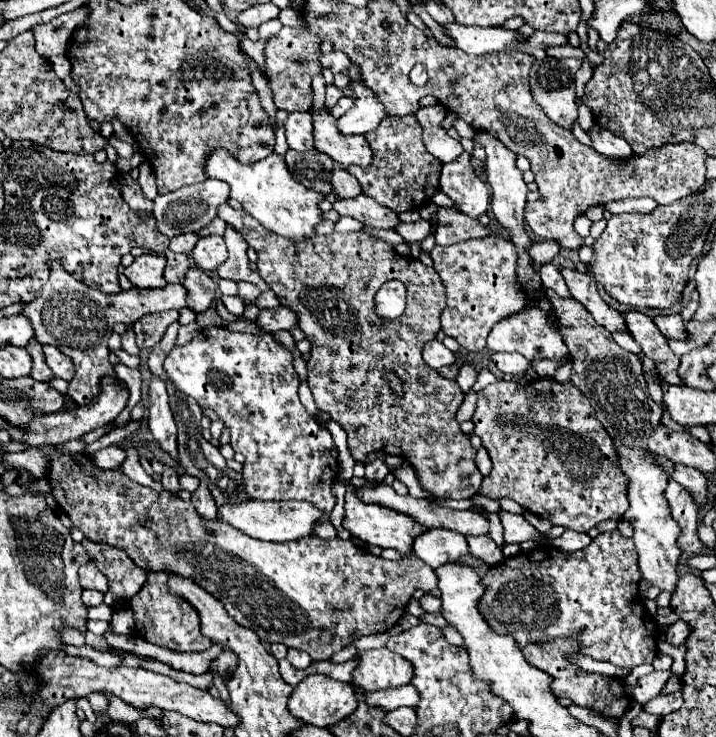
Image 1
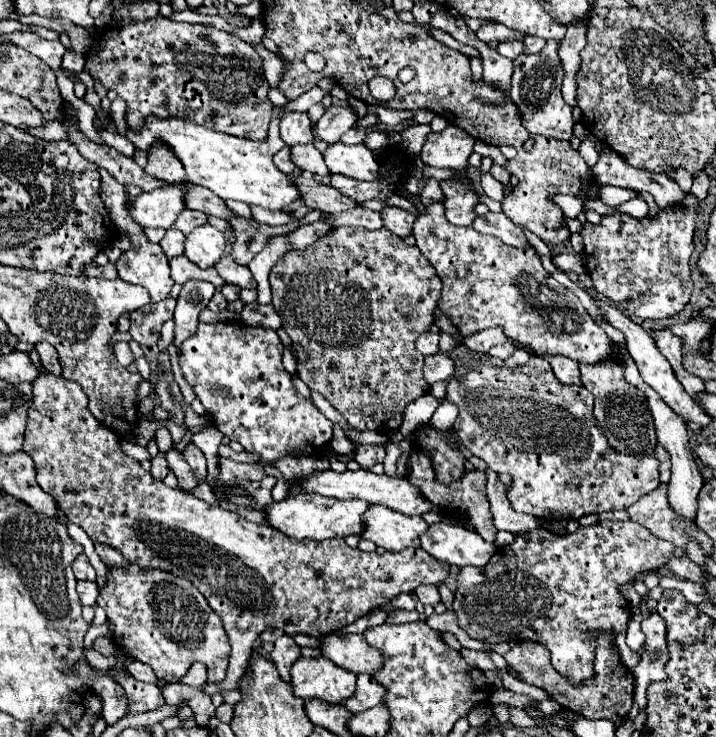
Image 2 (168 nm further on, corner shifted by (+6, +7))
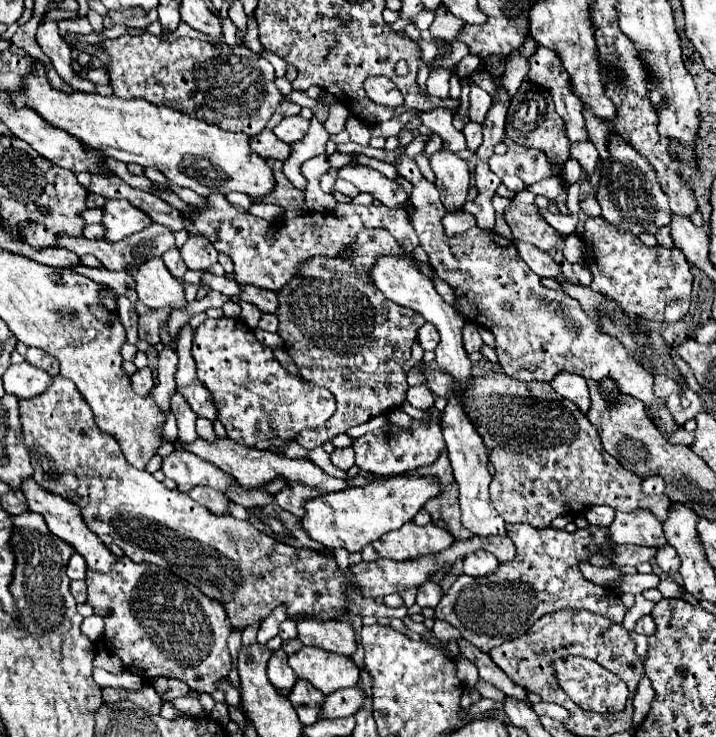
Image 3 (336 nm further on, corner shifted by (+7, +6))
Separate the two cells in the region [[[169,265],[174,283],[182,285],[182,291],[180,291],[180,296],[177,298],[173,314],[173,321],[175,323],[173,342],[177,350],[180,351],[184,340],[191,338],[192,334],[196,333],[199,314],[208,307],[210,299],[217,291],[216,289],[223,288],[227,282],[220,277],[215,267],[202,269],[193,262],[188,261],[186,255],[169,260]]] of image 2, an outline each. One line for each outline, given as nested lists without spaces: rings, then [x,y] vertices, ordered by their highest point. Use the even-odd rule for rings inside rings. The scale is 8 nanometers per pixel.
[[[186,255],[169,260],[171,277],[176,284],[185,284],[188,280],[202,280],[213,284],[215,288],[223,288],[225,282],[215,267],[202,269],[193,262],[188,261]]]
[[[188,280],[182,285],[182,291],[177,298],[173,321],[174,346],[180,351],[184,340],[196,333],[199,323],[199,314],[208,307],[210,299],[216,293],[215,286],[207,281]]]

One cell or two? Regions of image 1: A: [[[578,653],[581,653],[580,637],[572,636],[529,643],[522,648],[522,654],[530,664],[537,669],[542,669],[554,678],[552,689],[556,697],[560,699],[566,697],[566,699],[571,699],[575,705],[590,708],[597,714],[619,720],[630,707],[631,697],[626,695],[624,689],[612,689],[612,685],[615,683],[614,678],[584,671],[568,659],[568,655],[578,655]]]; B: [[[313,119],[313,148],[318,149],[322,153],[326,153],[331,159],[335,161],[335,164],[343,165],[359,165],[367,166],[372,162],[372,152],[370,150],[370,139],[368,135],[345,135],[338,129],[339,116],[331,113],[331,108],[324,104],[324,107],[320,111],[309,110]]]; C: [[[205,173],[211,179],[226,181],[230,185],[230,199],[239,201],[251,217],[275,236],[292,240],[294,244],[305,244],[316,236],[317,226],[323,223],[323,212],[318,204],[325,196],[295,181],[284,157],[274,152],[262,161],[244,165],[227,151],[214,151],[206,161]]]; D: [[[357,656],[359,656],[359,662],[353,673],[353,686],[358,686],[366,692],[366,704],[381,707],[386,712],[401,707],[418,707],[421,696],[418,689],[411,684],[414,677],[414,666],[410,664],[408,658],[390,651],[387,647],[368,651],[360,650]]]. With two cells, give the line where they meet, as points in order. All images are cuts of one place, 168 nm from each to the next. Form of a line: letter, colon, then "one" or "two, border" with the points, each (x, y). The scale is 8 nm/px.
A: one
B: one
C: one
D: two, border (410, 684), (402, 684), (397, 687), (383, 688), (366, 693)

